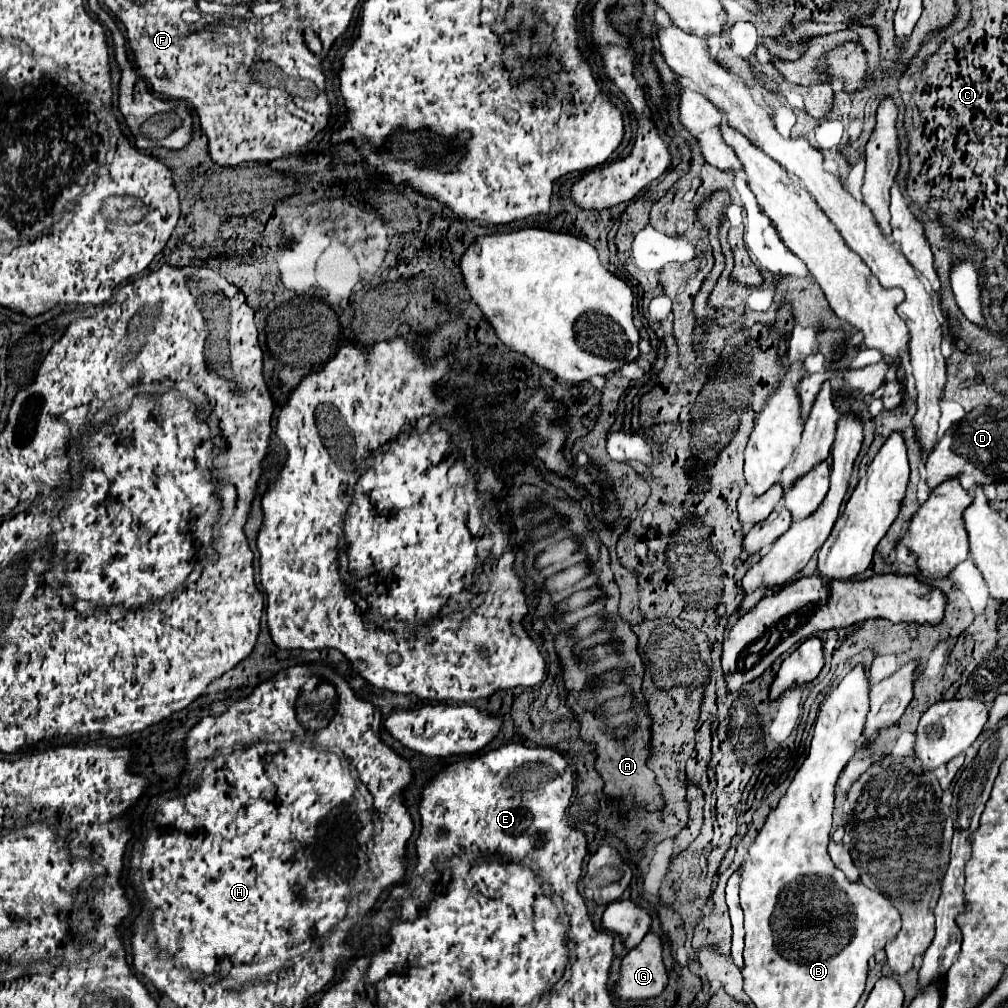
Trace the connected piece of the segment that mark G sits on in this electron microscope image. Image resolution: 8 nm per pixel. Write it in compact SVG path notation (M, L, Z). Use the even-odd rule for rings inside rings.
M646 934L642 942L632 948L620 966L620 978L614 984L616 1000L648 1000L656 998L668 984L666 968L662 964L662 942L656 934Z

